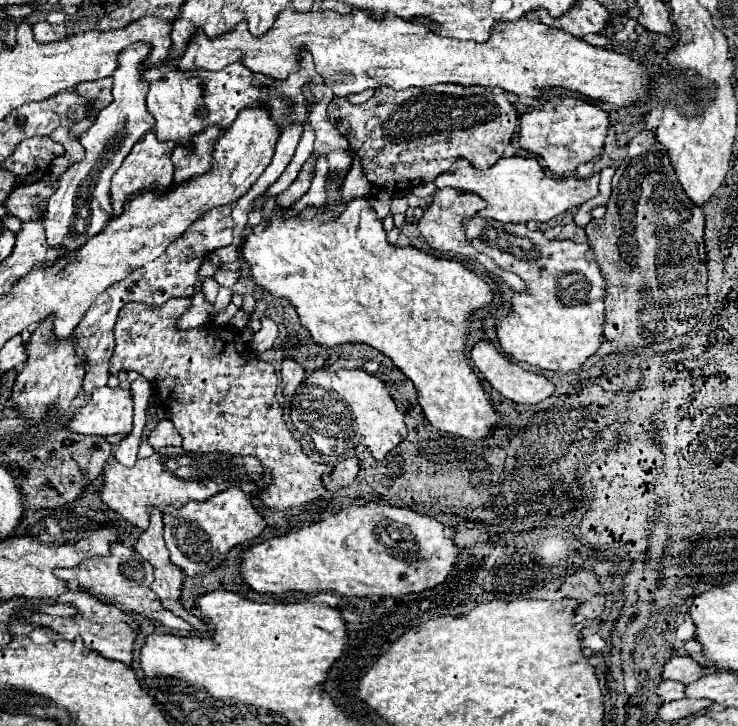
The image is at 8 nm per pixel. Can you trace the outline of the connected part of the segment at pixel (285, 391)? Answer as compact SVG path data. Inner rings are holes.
M296 361L282 363L282 395L286 397L286 401L290 401L290 397L294 395L296 387L304 381L304 377L308 377L308 373L304 373L304 369Z

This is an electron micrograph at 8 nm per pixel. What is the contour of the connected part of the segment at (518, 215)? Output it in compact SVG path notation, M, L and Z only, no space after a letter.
M502 157L496 165L488 169L476 169L466 159L458 159L454 163L454 171L442 173L436 177L434 185L438 189L452 187L452 189L466 189L476 195L480 195L488 207L480 211L482 217L500 221L500 223L528 223L528 221L540 221L546 223L554 219L560 213L566 213L568 209L580 207L590 197L598 193L598 181L600 175L592 175L588 179L550 179L542 171L536 159L528 157Z

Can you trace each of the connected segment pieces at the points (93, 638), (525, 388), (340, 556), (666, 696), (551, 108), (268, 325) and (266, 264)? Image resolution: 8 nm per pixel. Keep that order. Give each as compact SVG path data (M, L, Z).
M70 589L68 593L60 595L58 599L54 599L58 603L70 603L78 609L76 617L48 617L48 615L40 615L28 609L28 613L24 613L24 621L32 623L32 625L40 625L40 627L50 627L52 631L56 631L58 635L62 635L64 639L74 639L76 635L80 635L84 639L84 645L108 659L116 659L122 661L126 665L132 665L132 649L134 649L134 641L136 635L140 633L138 623L124 611L120 611L114 605L102 603L96 597L80 591L80 589Z
M478 341L474 345L474 349L470 351L472 363L478 369L478 373L498 391L502 393L506 399L514 401L514 403L524 403L524 405L536 405L544 399L548 399L554 393L554 385L540 373L532 373L522 369L522 365L518 365L516 361L512 361L510 357L506 357L504 353L500 353L492 343L488 341Z
M368 503L368 505L354 505L342 509L340 513L318 521L314 525L294 529L292 533L268 539L250 547L244 553L242 561L242 575L244 581L258 593L270 595L284 595L284 593L320 593L332 591L344 597L402 597L410 593L420 593L434 589L436 585L444 583L450 571L458 565L460 549L456 547L454 539L448 535L444 523L436 521L434 517L420 515L410 509L390 507L384 503Z
M662 681L658 685L658 695L664 701L672 701L672 699L682 699L684 697L684 689L686 685L680 681Z
M556 97L540 99L544 109L530 109L520 117L520 137L518 143L522 149L542 157L544 167L554 175L570 175L580 163L596 159L606 143L610 129L608 113L598 105L584 101L582 97Z
M264 317L262 319L262 329L254 333L251 347L262 353L273 346L277 336L278 327L276 323L270 317Z
M268 199L264 203L264 221L254 227L254 233L242 247L252 281L270 295L286 297L296 307L302 325L310 331L316 345L336 347L344 343L364 343L390 357L414 383L418 403L432 427L470 441L490 437L494 429L502 425L502 415L494 409L490 395L486 395L466 355L470 315L492 305L494 293L490 285L458 261L438 259L414 247L390 245L382 221L364 199L350 201L346 213L330 223L318 223L316 217L298 221L298 215L282 221L282 213L282 209L276 209L274 199Z

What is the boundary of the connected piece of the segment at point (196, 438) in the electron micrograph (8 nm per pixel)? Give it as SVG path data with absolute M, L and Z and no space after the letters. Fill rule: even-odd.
M168 299L164 307L148 307L144 303L128 303L120 309L114 337L116 349L112 355L112 375L120 371L136 371L150 379L154 387L154 397L160 401L160 407L172 413L172 423L182 435L182 447L190 453L228 453L228 455L252 455L264 463L266 469L272 471L272 483L258 493L262 503L274 511L284 511L290 507L298 507L316 499L326 497L326 489L322 477L332 473L330 465L314 463L302 449L294 435L288 431L280 403L276 401L276 371L270 363L264 361L248 361L250 347L244 343L242 335L232 327L216 327L212 323L178 331L178 317L190 307L190 299Z

